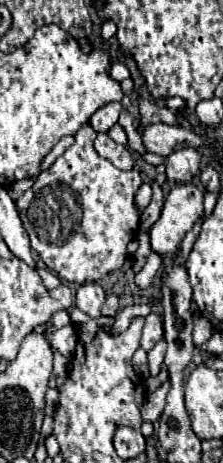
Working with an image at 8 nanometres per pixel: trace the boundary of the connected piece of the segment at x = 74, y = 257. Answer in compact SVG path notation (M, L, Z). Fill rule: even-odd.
M86 123L76 133L72 147L60 155L50 169L42 171L34 185L16 201L24 229L30 235L32 249L42 257L48 269L54 269L60 279L68 283L94 283L112 271L118 271L126 257L126 245L136 237L140 225L140 209L136 203L136 193L142 185L142 177L136 169L120 171L108 159L100 157L92 147L92 127Z

